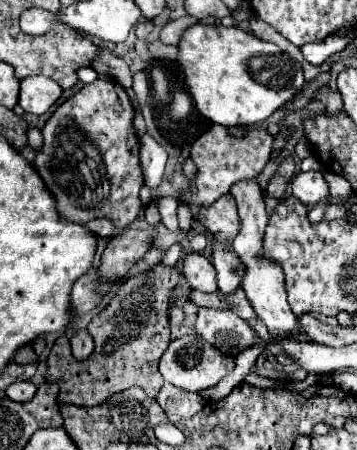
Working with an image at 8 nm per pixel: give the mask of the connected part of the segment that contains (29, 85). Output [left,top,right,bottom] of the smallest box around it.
[19,77,63,115]

